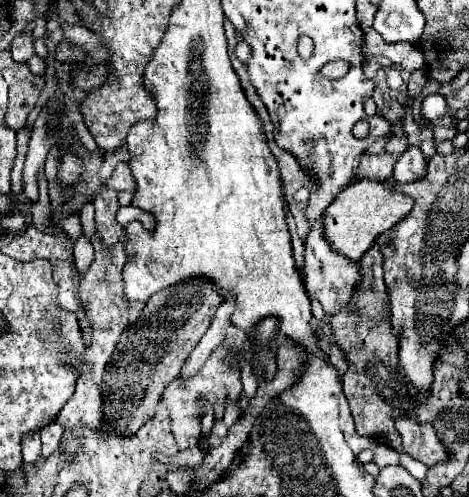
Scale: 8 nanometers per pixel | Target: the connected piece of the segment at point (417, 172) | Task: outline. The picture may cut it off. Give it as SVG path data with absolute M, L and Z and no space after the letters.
M410 147L398 157L394 165L394 179L400 183L408 183L414 179L422 179L424 171L426 171L426 159L420 147Z

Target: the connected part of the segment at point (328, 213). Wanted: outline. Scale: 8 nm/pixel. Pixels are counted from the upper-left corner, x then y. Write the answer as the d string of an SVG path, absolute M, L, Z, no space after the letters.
M362 179L350 183L346 189L342 189L336 195L336 199L324 211L324 219L322 219L324 239L328 241L334 253L358 261L374 243L374 239L380 233L388 231L394 223L398 223L412 209L412 205L414 205L412 199L384 187L380 181Z

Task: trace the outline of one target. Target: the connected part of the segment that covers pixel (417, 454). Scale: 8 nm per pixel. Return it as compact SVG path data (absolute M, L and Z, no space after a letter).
M398 417L396 431L402 437L404 453L408 453L412 459L418 459L428 467L448 461L450 451L440 441L432 423L418 423L410 417Z

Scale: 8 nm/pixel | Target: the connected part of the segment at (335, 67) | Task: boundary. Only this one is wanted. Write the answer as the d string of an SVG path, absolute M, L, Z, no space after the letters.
M337 60L327 63L322 69L321 73L330 79L339 79L347 74L349 65L344 60Z

